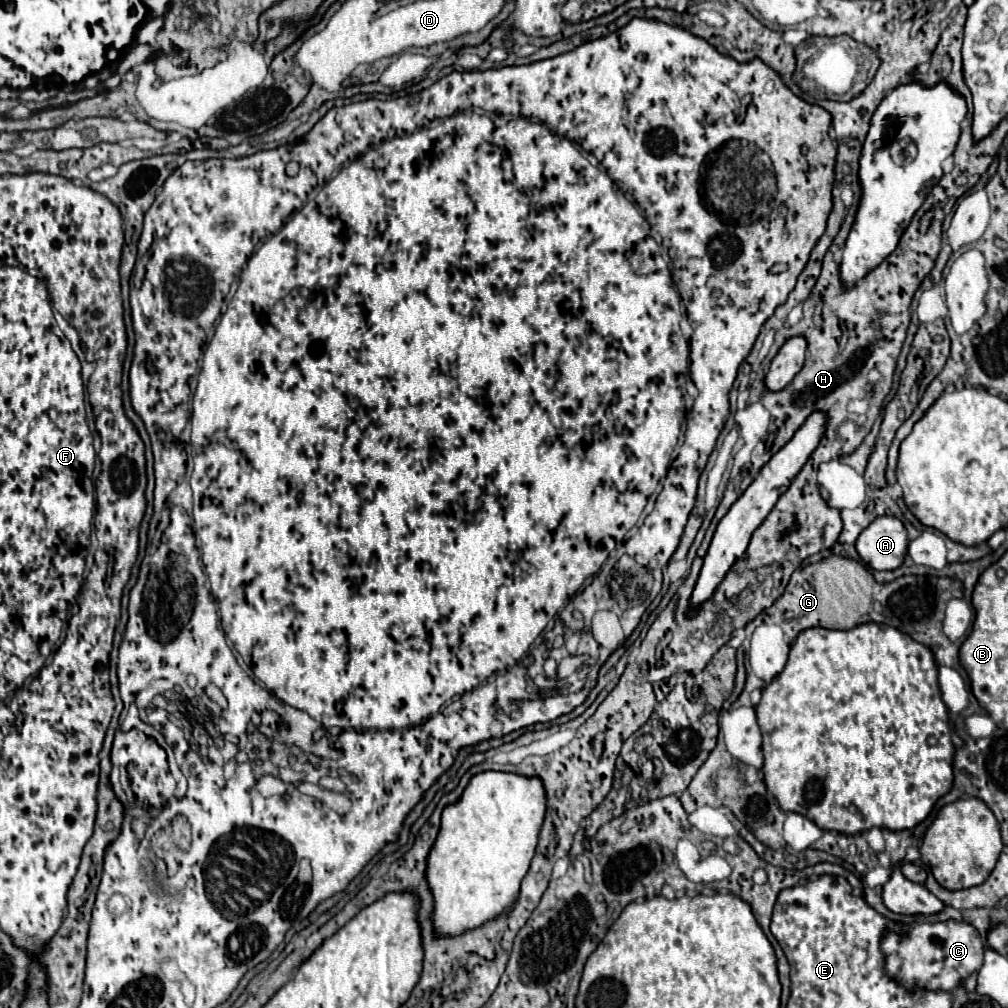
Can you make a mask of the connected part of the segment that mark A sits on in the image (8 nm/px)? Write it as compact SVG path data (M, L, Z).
M876 517L856 539L860 559L878 571L890 571L902 565L906 557L908 533L896 517Z

